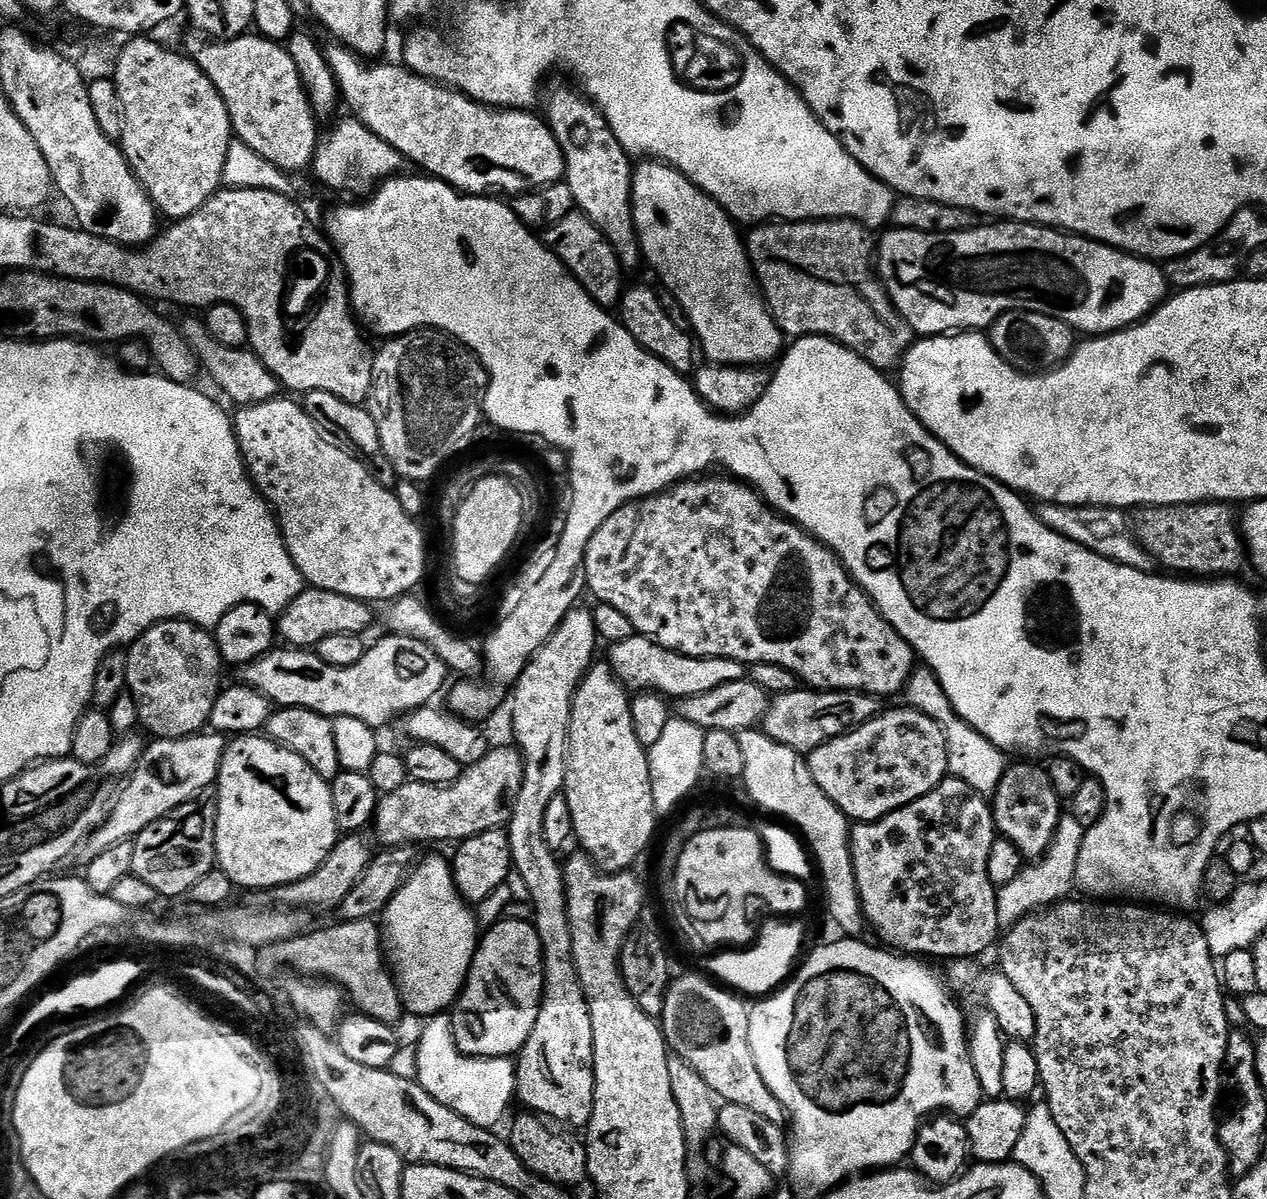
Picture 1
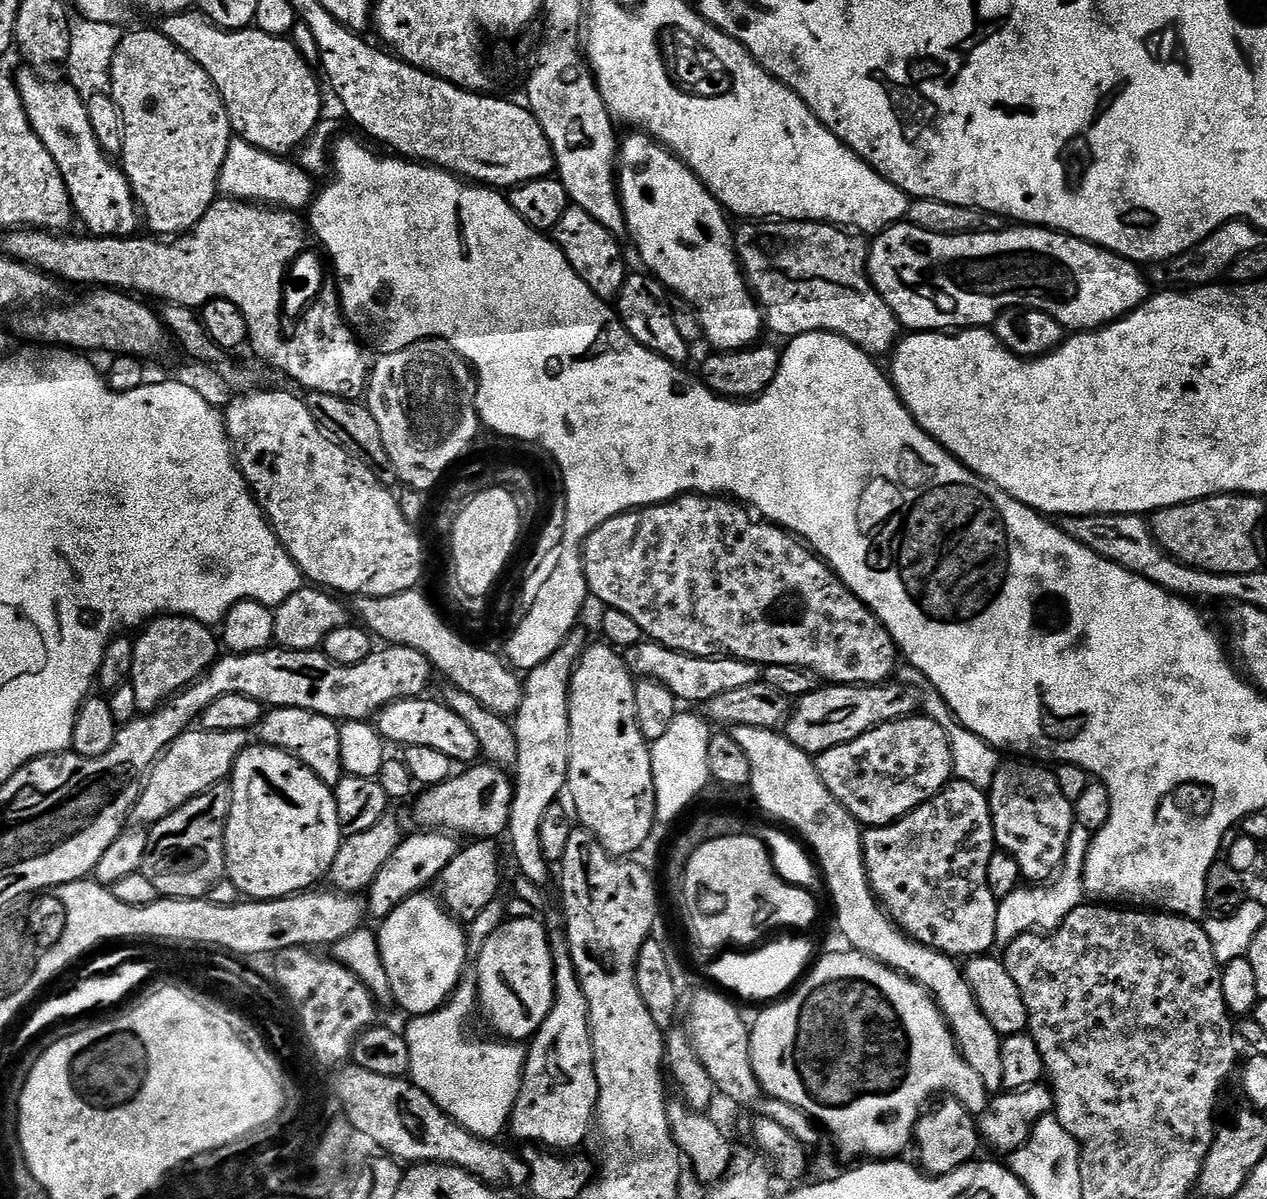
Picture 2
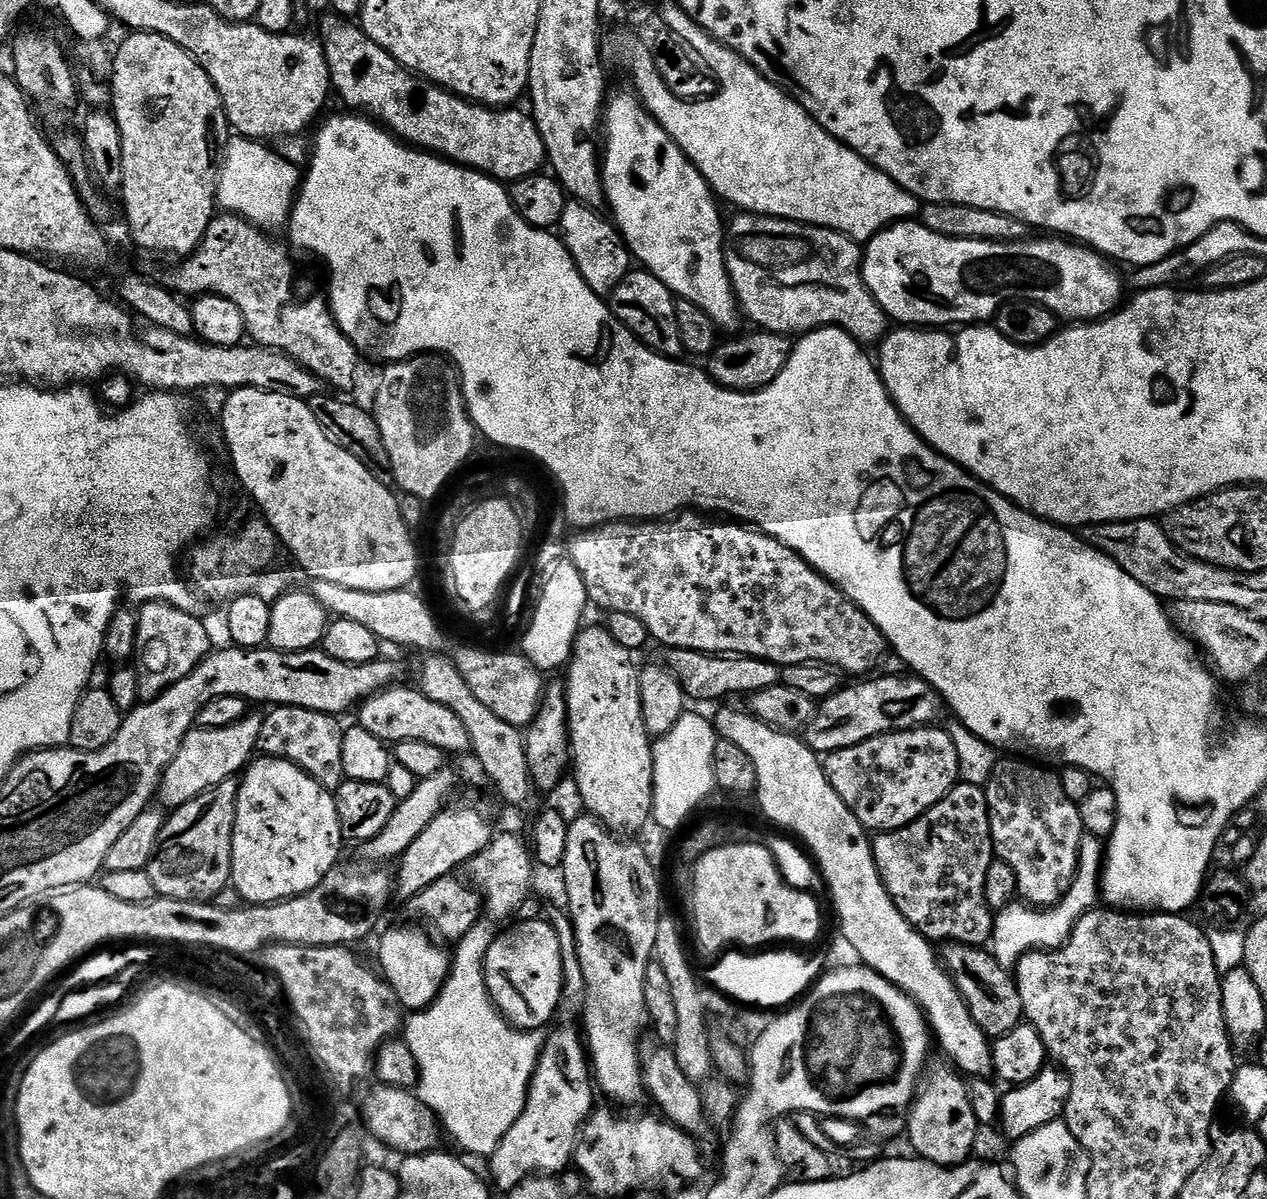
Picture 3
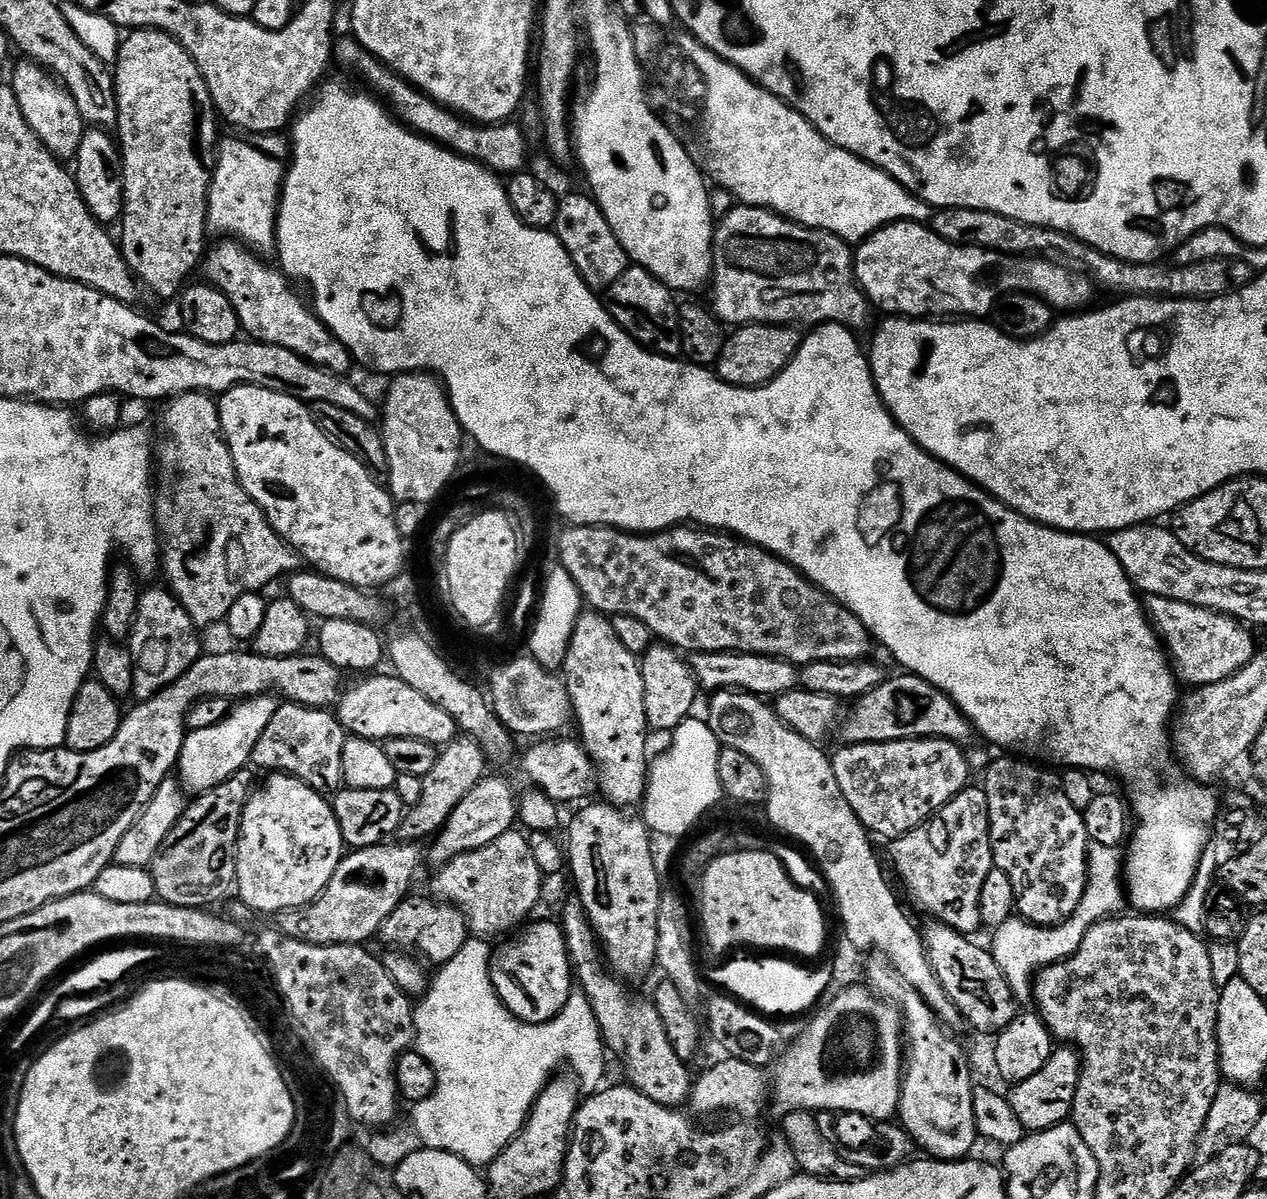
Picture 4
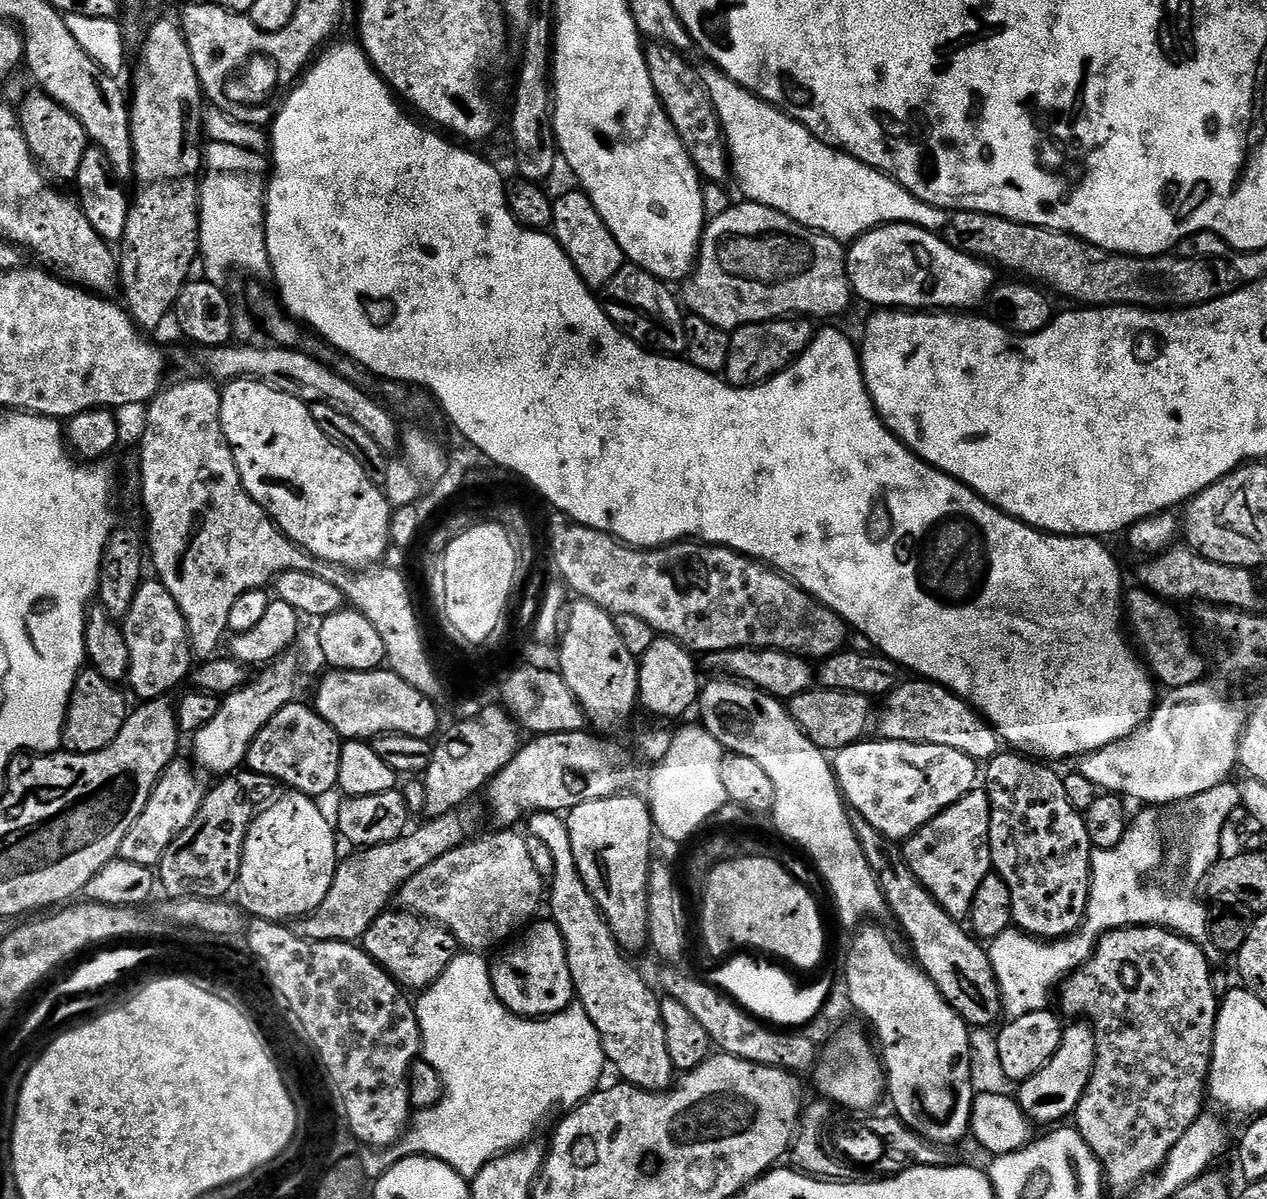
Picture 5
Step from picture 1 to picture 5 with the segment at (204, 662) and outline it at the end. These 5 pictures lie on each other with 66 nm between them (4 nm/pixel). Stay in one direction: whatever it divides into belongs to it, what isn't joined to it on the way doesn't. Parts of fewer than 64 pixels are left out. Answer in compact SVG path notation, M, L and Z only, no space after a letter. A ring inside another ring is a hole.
M148 578L141 583L130 610L124 615L122 627L126 646L130 646L130 670L126 684L132 687L137 701L167 697L171 688L178 687L187 676L189 679L194 668L194 657L192 644L188 641L186 618L182 618L178 602L174 602L170 590L166 590L159 579Z

